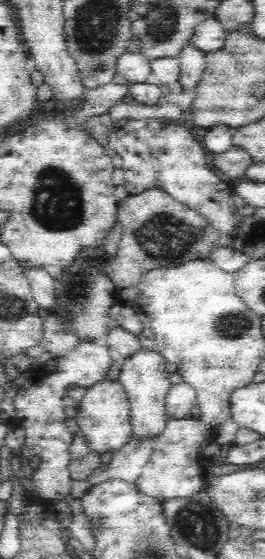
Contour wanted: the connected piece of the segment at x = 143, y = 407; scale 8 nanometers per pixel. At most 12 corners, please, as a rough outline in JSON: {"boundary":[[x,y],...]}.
{"boundary":[[143,350],[118,379],[130,402],[131,441],[157,440],[168,425],[167,362]]}

